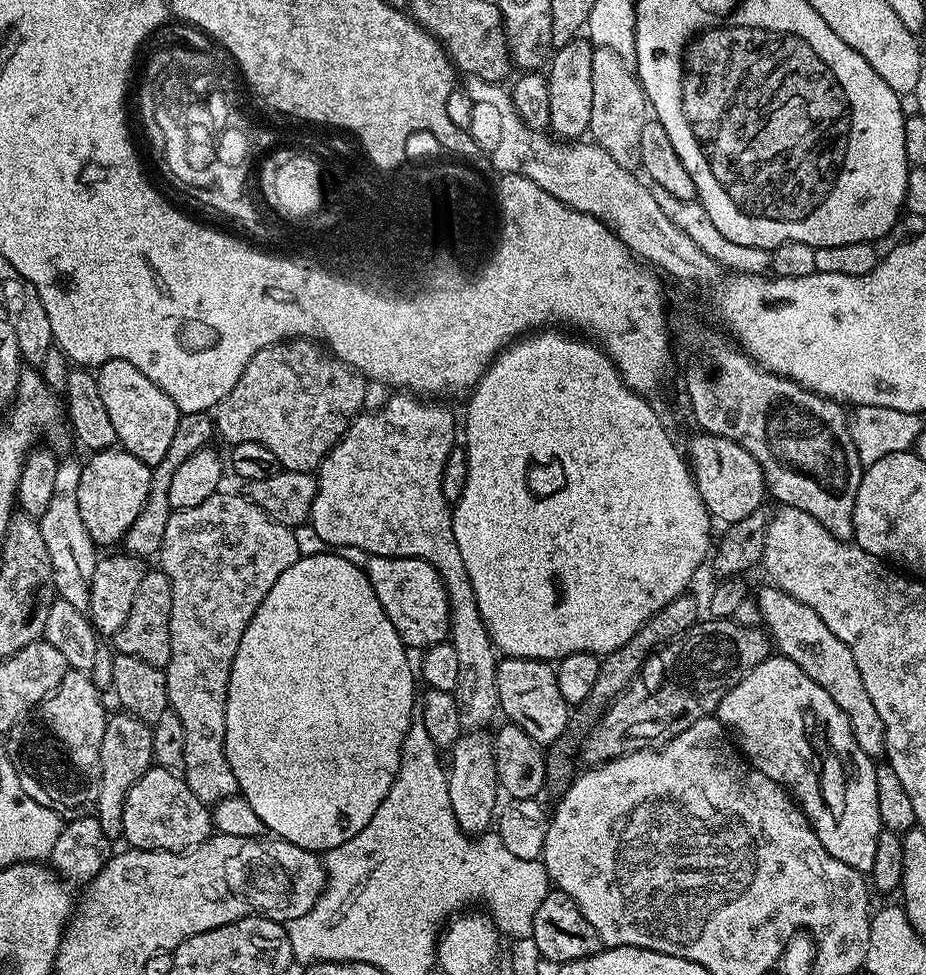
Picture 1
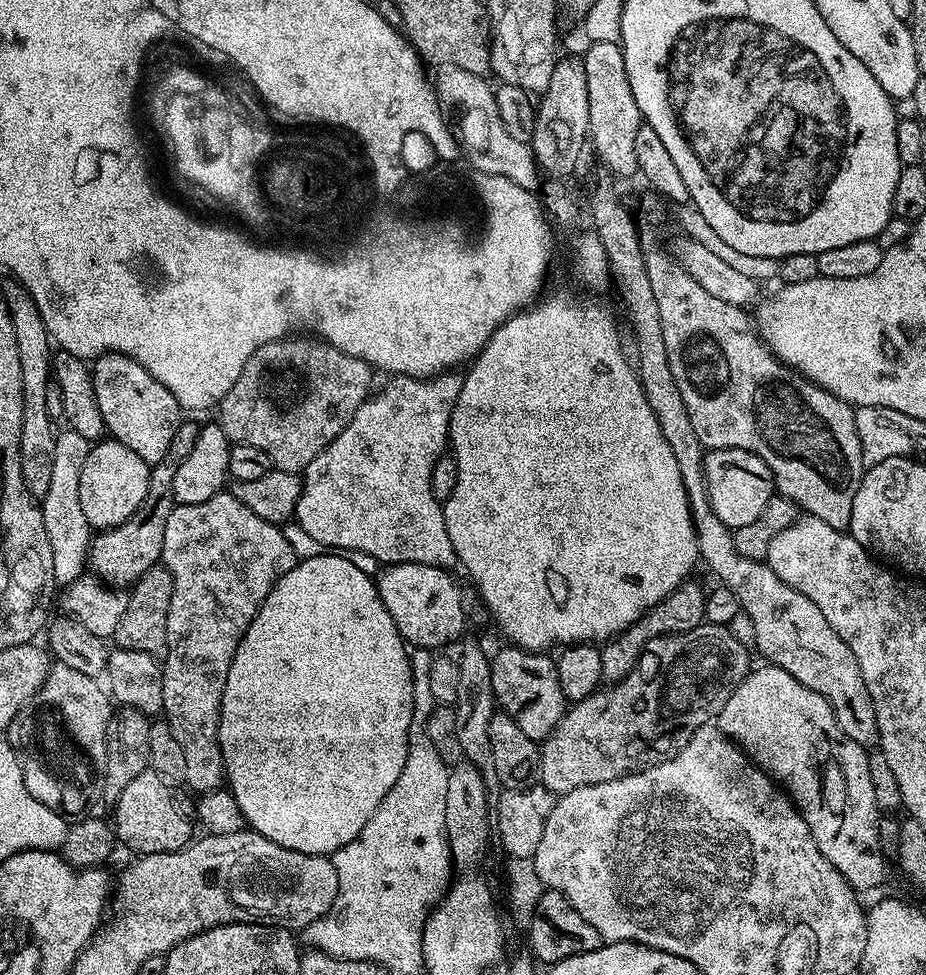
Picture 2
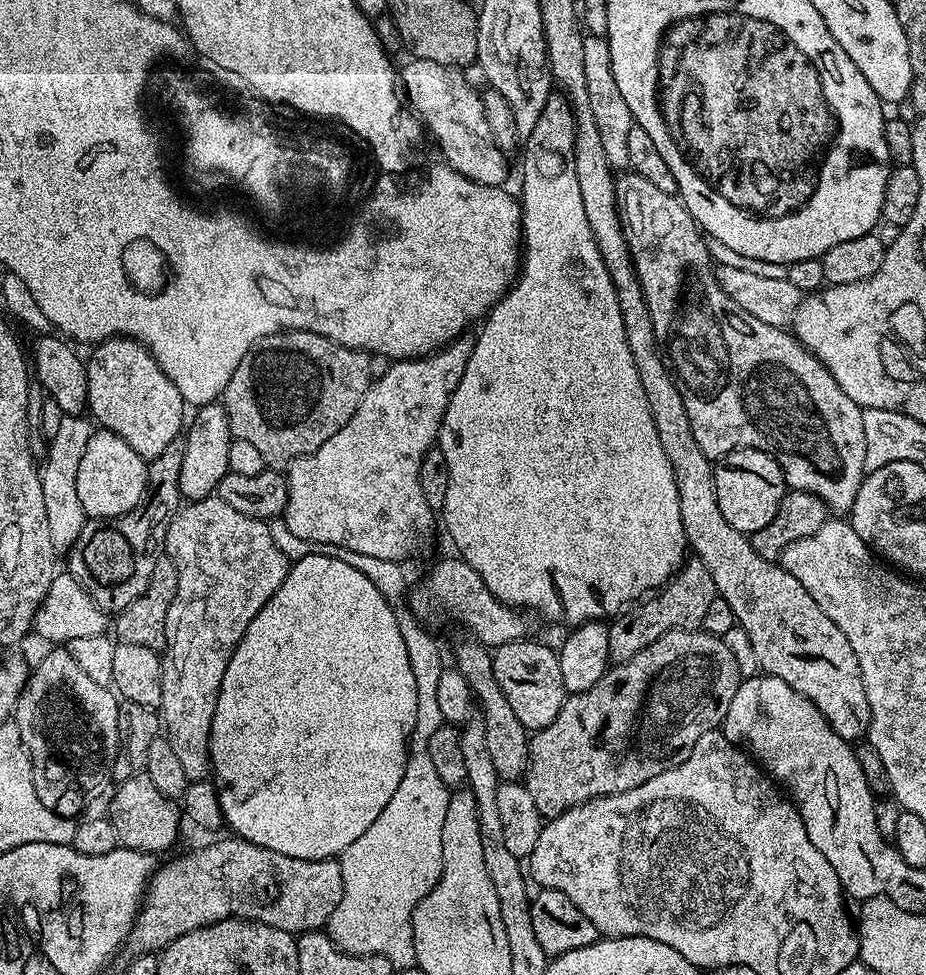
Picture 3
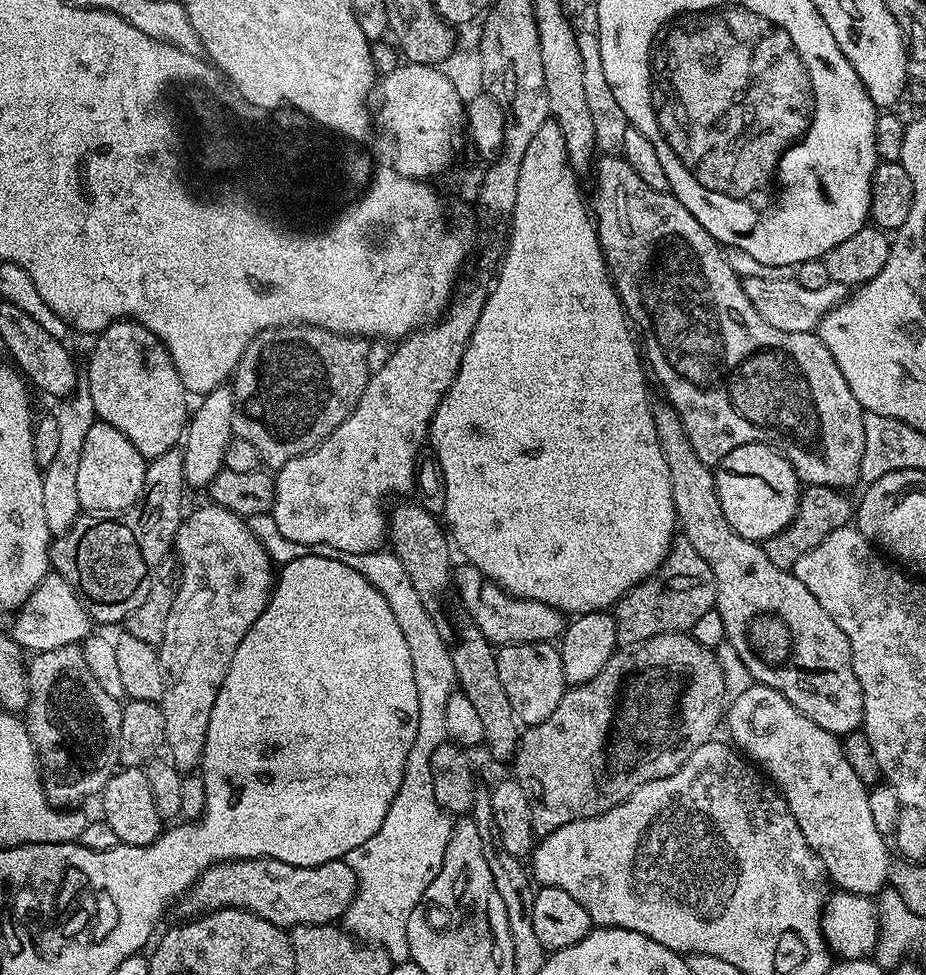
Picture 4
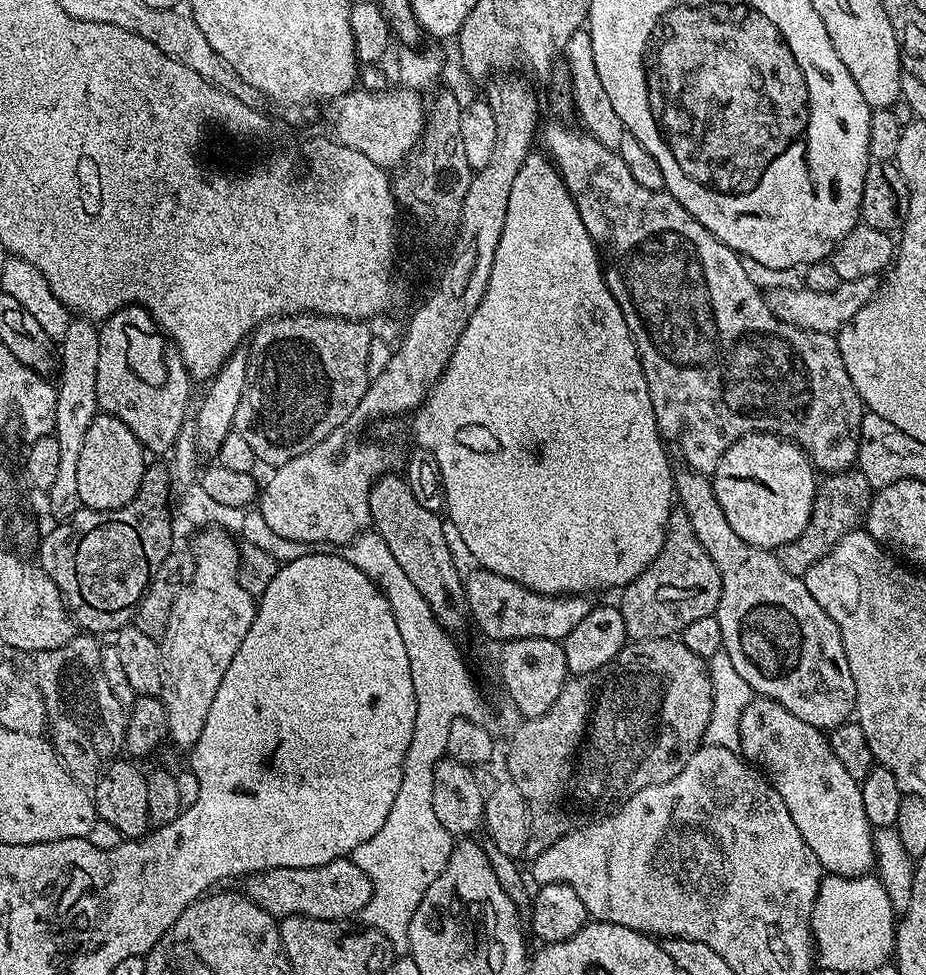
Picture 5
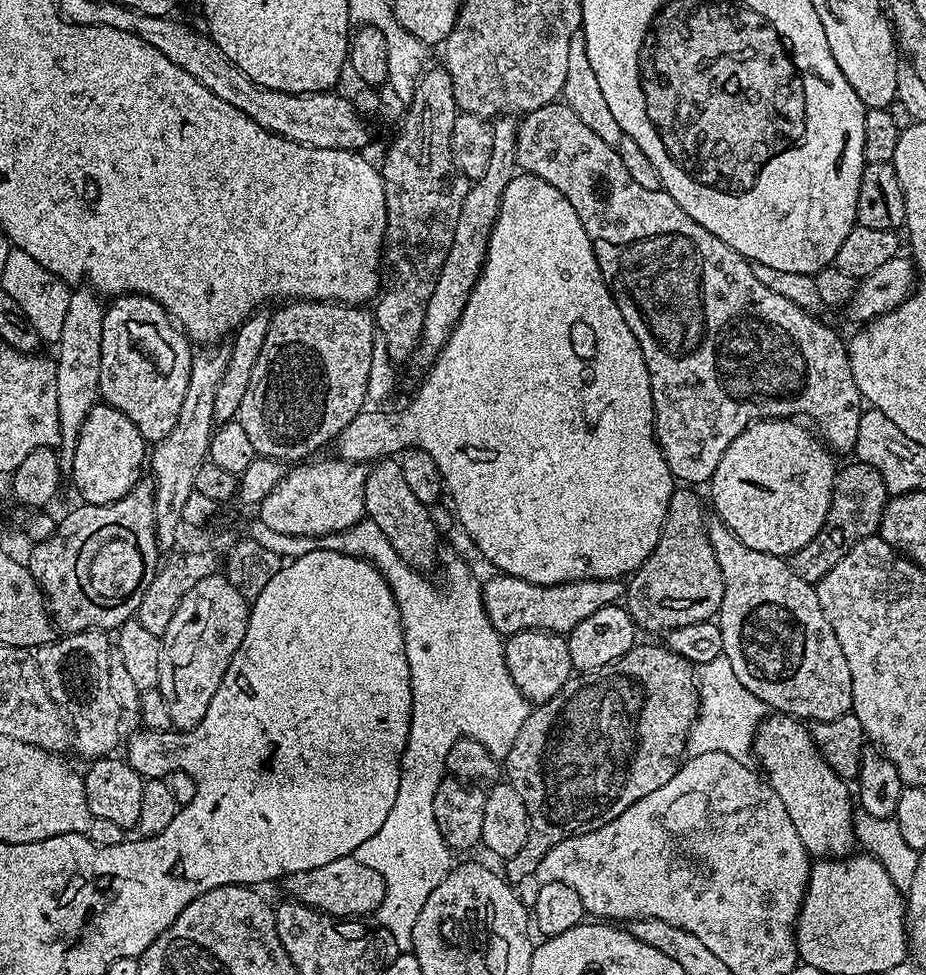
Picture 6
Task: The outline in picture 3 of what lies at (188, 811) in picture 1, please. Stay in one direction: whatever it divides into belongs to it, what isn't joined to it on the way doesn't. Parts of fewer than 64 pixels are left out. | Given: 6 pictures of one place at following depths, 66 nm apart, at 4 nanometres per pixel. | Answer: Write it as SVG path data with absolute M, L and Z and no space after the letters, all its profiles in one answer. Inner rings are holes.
M146 774L131 776L128 780L119 781L115 785L114 791L111 793L112 801L108 804L107 819L111 820L114 830L116 831L116 839L123 847L133 848L139 852L150 852L159 854L164 852L176 840L176 835L180 832L180 824L182 825L182 812L173 801L167 796L161 794L158 786L154 786L154 782L150 782L150 778Z

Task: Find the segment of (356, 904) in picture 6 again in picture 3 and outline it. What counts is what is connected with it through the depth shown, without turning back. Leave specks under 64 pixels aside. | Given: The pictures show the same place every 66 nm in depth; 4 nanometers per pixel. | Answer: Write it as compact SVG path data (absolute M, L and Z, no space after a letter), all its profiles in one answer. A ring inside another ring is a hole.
M239 838L231 839L208 844L189 856L180 856L177 860L170 861L169 864L161 863L152 873L130 933L130 944L136 947L137 953L162 950L182 934L190 934L190 930L198 930L202 926L210 926L214 922L229 918L257 920L260 924L274 926L278 930L293 934L314 932L327 925L330 914L334 914L344 893L339 859L290 858L286 854L278 854L278 850L266 850Z

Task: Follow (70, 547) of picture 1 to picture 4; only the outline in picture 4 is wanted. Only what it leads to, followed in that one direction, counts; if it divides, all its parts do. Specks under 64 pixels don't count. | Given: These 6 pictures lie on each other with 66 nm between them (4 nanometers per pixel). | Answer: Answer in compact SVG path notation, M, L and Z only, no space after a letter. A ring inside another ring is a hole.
M77 385L75 391L65 397L55 411L58 418L58 435L56 457L50 462L50 466L43 469L42 502L45 507L47 528L54 536L64 535L68 532L73 522L81 515L82 509L78 502L78 469L79 459L82 458L83 443L86 442L87 431L95 424L96 411L94 400L89 394L87 385Z

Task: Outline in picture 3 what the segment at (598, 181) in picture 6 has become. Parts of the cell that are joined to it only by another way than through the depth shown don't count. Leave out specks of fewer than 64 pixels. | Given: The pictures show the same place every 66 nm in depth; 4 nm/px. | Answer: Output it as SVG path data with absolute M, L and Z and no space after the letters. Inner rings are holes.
M631 170L617 175L615 181L616 209L620 211L620 225L624 227L624 237L628 243L632 265L636 268L636 277L642 286L646 306L650 310L656 343L660 346L660 354L668 366L668 372L678 386L678 394L682 394L682 402L686 405L686 418L690 418L690 430L694 430L694 439L698 441L698 447L701 448L702 454L706 454L709 460L716 462L721 456L728 452L735 452L738 448L757 448L763 452L769 452L783 470L784 483L791 491L814 494L833 513L851 513L852 503L854 498L858 498L858 490L866 475L864 470L866 434L862 431L864 409L853 402L850 394L846 394L846 390L842 390L842 386L838 386L838 382L834 382L830 370L826 370L821 360L813 352L809 352L791 331L775 328L766 322L758 322L758 318L754 318L754 314L742 310L742 306L738 306L738 302L734 302L728 297L724 289L721 288L719 280L716 279L713 265L710 263L709 241L696 219L688 213L686 206L680 201L679 195L658 190L658 186L654 186L654 182L646 182L646 178L642 178L637 172Z

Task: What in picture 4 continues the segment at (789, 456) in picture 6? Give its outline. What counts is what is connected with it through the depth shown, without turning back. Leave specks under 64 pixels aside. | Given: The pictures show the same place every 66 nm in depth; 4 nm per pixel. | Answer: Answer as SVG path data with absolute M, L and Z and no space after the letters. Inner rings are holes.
M747 444L730 450L730 454L726 454L726 458L720 460L715 474L718 502L722 502L722 514L726 514L726 522L730 522L732 529L747 540L763 542L778 534L791 522L800 505L802 481L792 463L771 444Z

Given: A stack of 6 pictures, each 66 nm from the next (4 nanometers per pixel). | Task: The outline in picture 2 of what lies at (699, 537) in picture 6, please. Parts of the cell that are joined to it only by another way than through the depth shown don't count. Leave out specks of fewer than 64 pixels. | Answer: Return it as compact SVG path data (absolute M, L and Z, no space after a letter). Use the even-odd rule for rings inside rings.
M689 578L683 584L672 591L662 602L658 602L650 611L645 612L642 618L638 618L624 632L617 632L611 640L607 641L600 648L602 658L602 674L604 680L615 682L626 678L630 670L638 662L638 658L643 654L644 649L652 640L658 640L662 636L669 634L679 634L694 630L698 625L705 623L704 618L704 598L706 588L700 584L695 584L695 579Z

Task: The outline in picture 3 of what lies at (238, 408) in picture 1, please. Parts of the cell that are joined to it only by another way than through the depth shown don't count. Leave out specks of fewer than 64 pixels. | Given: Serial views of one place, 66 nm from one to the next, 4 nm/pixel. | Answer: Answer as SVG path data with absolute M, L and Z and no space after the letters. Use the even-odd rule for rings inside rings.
M293 331L275 332L272 336L262 337L261 340L248 351L246 358L242 358L242 362L238 362L238 370L234 370L234 378L230 378L230 382L226 386L222 403L228 415L233 437L242 442L251 442L251 444L262 453L264 463L269 469L284 470L298 458L302 458L306 454L318 450L318 446L322 446L322 442L327 442L329 438L334 438L334 434L338 434L338 430L342 430L342 426L346 426L346 422L350 422L350 418L354 418L354 410L358 410L358 402L362 402L362 398L372 382L373 378L370 374L369 353L359 352L357 348L342 346L322 334Z

